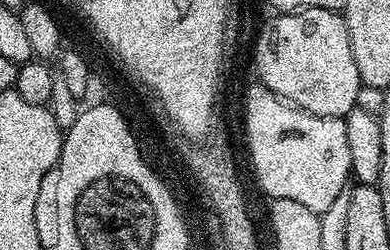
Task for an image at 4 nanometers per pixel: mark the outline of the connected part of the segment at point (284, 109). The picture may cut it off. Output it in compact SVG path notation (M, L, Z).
M260 83L250 84L247 91L249 94L243 97L243 103L249 106L249 132L254 152L251 160L252 176L257 176L262 191L269 199L295 199L295 203L303 203L303 207L318 215L327 211L327 207L331 207L331 203L335 203L335 199L346 192L351 181L351 151L347 148L344 120L339 117L320 117L306 109L298 109L288 101L282 101Z

